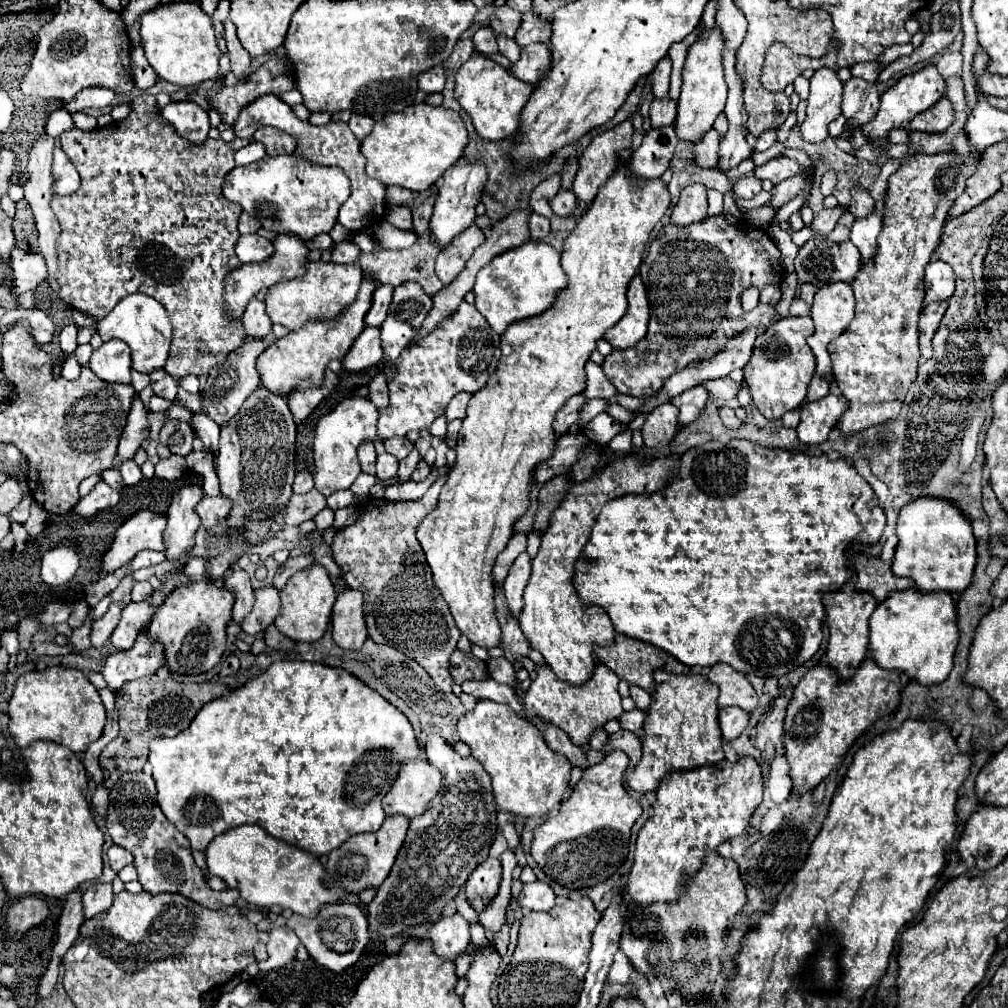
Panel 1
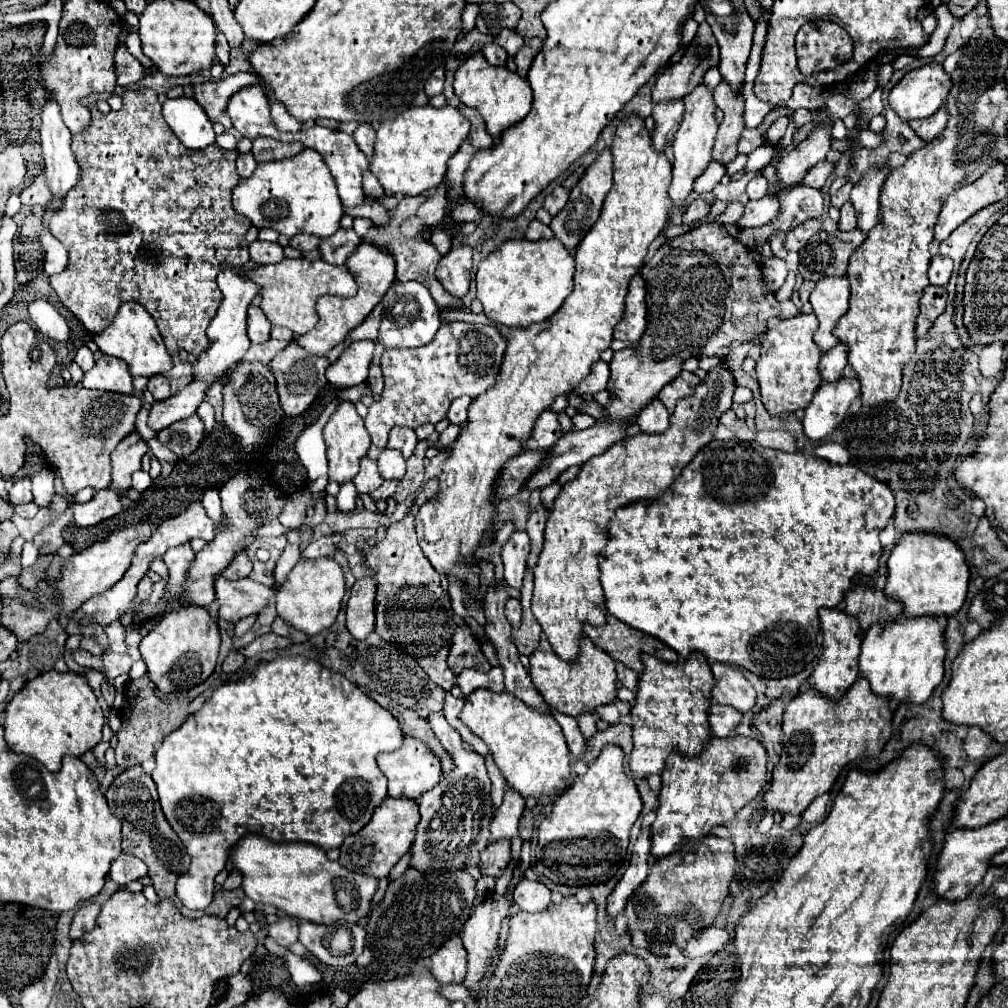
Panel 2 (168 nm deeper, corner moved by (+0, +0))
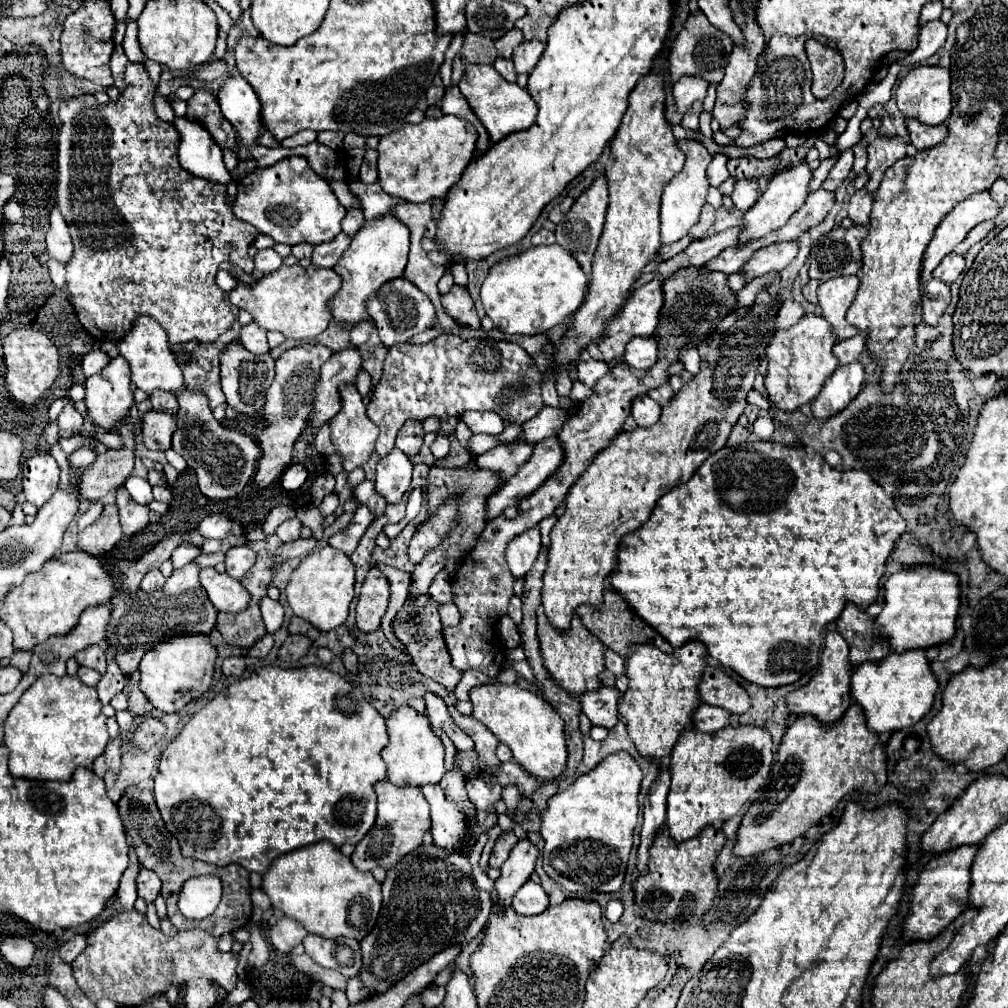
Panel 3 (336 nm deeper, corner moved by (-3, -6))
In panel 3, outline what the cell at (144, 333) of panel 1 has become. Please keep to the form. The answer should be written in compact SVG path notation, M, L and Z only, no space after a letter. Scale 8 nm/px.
M138 316L130 330L116 342L116 348L120 352L122 358L128 360L130 364L130 370L132 370L132 382L144 390L146 394L154 392L154 390L168 390L168 392L174 392L176 388L180 388L184 384L184 378L182 378L182 370L176 362L176 356L172 354L170 350L170 344L168 344L168 336L166 336L166 330L152 318L152 316Z

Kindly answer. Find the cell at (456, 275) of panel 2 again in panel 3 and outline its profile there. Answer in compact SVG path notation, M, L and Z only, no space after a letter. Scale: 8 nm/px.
M454 284L448 294L442 294L442 304L444 304L446 312L454 320L458 320L460 324L466 324L466 326L472 326L472 328L480 326L480 318L476 316L474 300L472 300L466 286Z

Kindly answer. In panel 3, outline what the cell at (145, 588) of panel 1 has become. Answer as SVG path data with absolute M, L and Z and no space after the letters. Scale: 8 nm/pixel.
M156 570L156 572L148 572L146 576L144 576L144 580L142 580L142 584L140 584L140 590L142 592L156 592L156 590L160 590L162 586L164 586L164 582L166 582L166 578L160 574L160 570Z

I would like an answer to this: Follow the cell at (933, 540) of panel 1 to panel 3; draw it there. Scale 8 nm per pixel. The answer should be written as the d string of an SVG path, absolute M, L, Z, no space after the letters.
M930 564L904 566L884 584L884 610L876 618L876 634L892 644L894 652L912 648L930 648L948 642L956 632L956 616L960 608L958 574Z

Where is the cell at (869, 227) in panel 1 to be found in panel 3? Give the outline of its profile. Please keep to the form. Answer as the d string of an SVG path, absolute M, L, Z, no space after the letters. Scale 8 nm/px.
M874 138L868 146L868 164L866 164L866 174L870 176L866 182L866 190L870 196L876 194L880 180L884 176L884 172L898 162L900 158L906 156L906 142L904 140L896 140L896 138Z

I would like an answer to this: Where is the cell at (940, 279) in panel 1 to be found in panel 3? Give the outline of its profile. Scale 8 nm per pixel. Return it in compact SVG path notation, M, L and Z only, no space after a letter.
M952 252L952 254L948 254L948 256L942 258L942 262L932 272L932 278L942 280L946 284L952 284L960 276L962 270L964 270L964 256Z

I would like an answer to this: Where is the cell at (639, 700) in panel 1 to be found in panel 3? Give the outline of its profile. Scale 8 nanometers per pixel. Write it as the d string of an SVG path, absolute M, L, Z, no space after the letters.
M606 650L606 668L614 674L614 676L622 676L626 670L626 662L612 650Z

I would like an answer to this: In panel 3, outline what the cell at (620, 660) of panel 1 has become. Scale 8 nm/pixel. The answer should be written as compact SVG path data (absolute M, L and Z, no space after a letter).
M606 582L606 590L604 590L604 602L602 608L592 608L592 606L580 606L576 610L576 614L580 616L582 624L610 650L614 650L618 656L628 658L628 646L630 644L650 644L656 646L662 652L672 652L674 648L652 628L648 628L648 624L644 624L638 616L632 616L632 610L624 604L624 600L620 600L620 596L616 596L616 592L612 592L612 586Z

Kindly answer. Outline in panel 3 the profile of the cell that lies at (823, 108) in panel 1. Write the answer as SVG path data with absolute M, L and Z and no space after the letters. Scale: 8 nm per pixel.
M800 162L788 170L780 170L774 174L774 178L768 182L768 188L766 192L760 196L760 200L746 212L744 216L744 228L742 228L742 234L740 234L740 242L748 242L748 240L756 240L756 238L762 238L778 228L782 228L788 218L804 204L808 192L810 192L810 180L812 180L812 168L808 166L808 162Z

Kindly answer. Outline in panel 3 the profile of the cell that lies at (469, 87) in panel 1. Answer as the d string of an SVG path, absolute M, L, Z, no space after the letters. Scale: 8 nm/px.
M468 64L464 70L462 80L458 82L460 92L464 94L464 98L468 100L470 108L474 110L474 114L480 118L480 122L484 124L484 128L490 134L490 140L496 144L500 142L504 136L518 132L518 130L528 130L538 114L538 106L532 100L530 92L526 88L520 88L516 82L508 82L504 80L494 66L484 66L484 64Z

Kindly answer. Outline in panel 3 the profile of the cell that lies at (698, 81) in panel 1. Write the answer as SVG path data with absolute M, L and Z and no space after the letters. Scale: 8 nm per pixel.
M690 138L678 140L678 148L684 152L686 164L684 164L684 170L668 182L668 186L664 188L664 194L662 194L662 210L660 210L662 244L672 244L688 234L688 230L696 224L696 220L700 216L700 208L704 206L706 192L708 192L706 168L712 160L712 154L706 150L702 140L690 140Z

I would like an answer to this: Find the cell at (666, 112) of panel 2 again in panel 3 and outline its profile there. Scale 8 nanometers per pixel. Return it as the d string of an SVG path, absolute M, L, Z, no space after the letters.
M696 76L684 78L672 86L672 96L674 96L674 106L680 116L684 114L698 114L702 112L702 104L706 98L708 82Z

